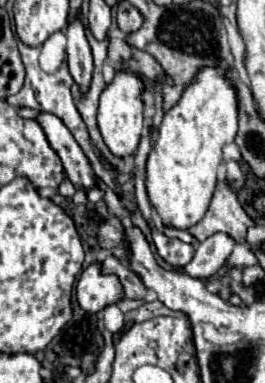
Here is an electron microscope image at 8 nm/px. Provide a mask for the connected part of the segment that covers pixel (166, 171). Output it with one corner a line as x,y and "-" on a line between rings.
220,67
198,71
180,101
164,115
146,161
146,191
150,205
160,215
164,227
190,229
196,225
212,199
222,163
222,147
232,143
238,131
238,99
232,83

